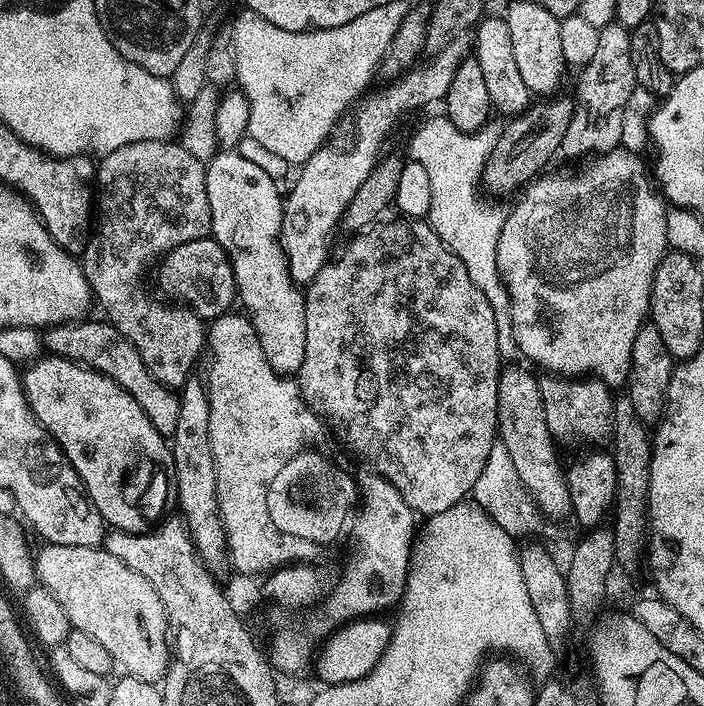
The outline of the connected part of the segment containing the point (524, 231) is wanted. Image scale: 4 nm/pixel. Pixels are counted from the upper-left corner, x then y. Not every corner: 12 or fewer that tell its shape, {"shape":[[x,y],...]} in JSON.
{"shape":[[637,153],[541,175],[496,257],[523,359],[623,385],[666,204]]}

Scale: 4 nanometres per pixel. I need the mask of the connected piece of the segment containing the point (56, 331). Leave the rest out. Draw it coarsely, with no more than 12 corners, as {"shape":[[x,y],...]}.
{"shape":[[113,324],[45,327],[43,347],[112,379],[160,436],[178,430],[179,395],[158,382]]}

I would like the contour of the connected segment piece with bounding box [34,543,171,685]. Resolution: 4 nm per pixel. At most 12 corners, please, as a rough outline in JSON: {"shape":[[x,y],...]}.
{"shape":[[41,546],[37,581],[127,675],[171,659],[154,586],[101,547]]}

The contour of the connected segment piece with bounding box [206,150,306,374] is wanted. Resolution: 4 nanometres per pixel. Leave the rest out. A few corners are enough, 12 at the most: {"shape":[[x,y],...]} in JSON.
{"shape":[[236,150],[206,164],[211,239],[266,362],[299,373],[304,292],[277,181]]}

